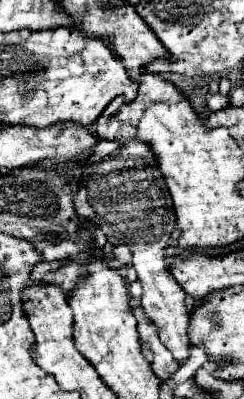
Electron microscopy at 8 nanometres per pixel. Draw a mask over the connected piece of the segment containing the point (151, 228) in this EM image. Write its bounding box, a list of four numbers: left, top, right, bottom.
[74,141,190,365]

